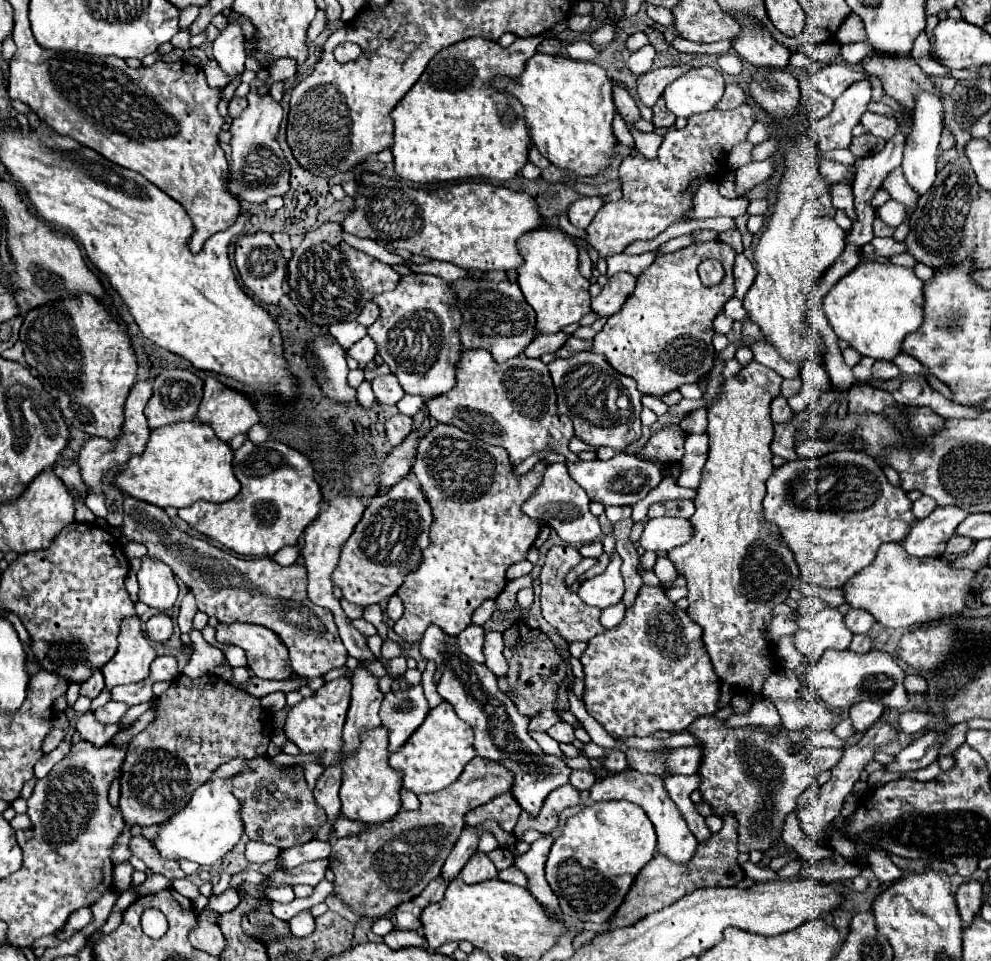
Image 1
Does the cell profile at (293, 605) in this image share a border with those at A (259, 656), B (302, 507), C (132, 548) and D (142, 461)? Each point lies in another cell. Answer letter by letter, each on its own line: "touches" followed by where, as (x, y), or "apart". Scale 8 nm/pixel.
A: touches (263, 626)
B: touches (261, 556)
C: touches (139, 542)
D: touches (144, 501)

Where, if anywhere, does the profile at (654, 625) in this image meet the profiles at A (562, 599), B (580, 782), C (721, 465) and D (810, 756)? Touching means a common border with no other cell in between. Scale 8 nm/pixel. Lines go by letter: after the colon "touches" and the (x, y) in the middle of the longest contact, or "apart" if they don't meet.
A: touches (597, 635)
B: apart
C: touches (704, 644)
D: touches (699, 717)

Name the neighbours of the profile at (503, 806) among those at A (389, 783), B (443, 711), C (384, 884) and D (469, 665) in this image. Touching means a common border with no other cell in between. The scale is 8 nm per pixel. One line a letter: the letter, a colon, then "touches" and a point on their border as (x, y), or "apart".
A: apart
B: apart
C: touches (482, 805)
D: touches (515, 801)

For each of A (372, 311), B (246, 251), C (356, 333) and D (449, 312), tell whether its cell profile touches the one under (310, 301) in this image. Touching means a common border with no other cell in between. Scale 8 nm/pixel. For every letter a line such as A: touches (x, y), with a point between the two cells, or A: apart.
A: touches (362, 308)
B: touches (287, 270)
C: touches (340, 321)
D: touches (388, 290)

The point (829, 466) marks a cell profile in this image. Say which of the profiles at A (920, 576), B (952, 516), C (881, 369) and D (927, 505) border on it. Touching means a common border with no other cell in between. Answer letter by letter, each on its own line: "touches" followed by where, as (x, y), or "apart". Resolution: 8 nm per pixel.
A: touches (873, 561)
B: touches (908, 532)
C: apart
D: touches (912, 511)

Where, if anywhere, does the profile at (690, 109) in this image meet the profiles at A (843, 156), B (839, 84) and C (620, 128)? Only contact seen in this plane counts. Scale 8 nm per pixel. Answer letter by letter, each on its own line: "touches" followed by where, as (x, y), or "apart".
A: apart
B: apart
C: apart

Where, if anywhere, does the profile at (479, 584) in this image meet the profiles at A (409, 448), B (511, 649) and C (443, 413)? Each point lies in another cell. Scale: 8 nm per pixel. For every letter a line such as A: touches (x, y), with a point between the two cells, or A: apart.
A: touches (415, 453)
B: apart
C: touches (479, 438)

